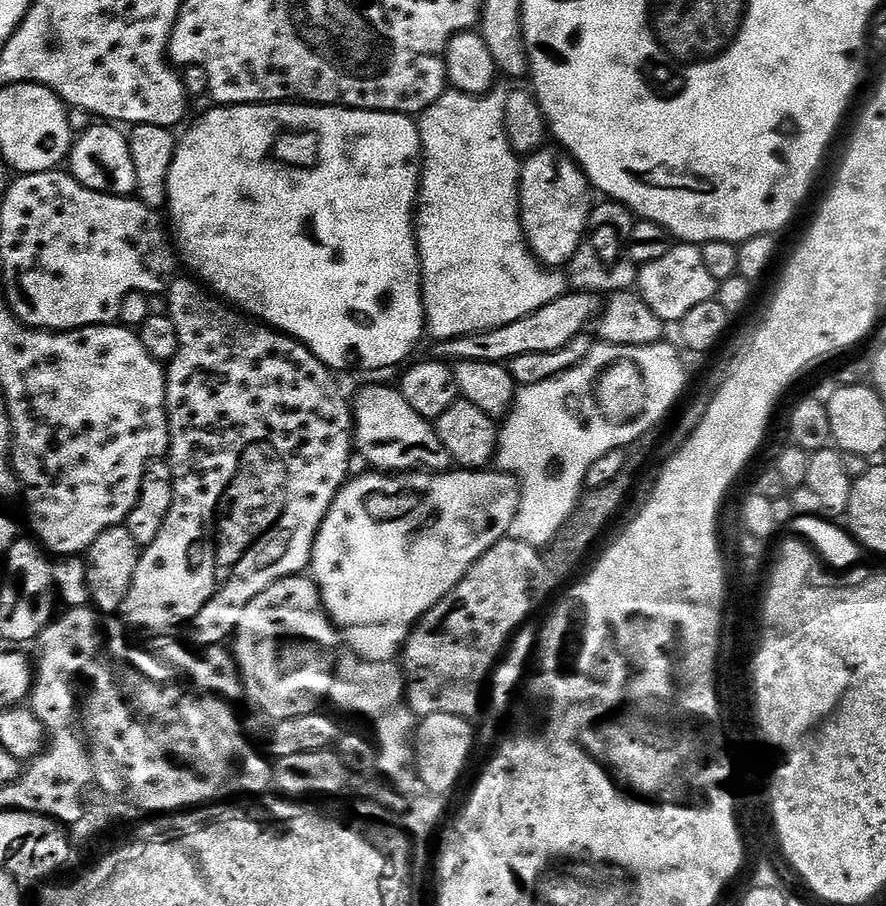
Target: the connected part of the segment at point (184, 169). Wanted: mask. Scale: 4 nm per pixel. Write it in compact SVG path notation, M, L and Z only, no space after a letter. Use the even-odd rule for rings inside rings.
M299 102L214 106L197 120L200 121L185 136L179 137L168 179L166 212L172 215L170 228L174 233L179 259L183 263L185 260L217 297L267 324L269 328L294 337L333 373L341 374L351 368L376 372L379 368L392 368L400 363L403 365L403 360L415 350L416 343L426 336L420 248L416 245L414 223L422 167L419 123L412 116L397 112L367 112L361 108L333 108L330 104Z

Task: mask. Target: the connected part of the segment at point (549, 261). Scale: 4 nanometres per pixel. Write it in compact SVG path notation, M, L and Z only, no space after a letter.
M545 146L523 161L520 170L520 223L524 225L524 239L528 241L533 256L544 267L560 270L574 258L578 246L585 239L584 232L589 231L588 216L594 207L591 195L593 193L583 170L563 148Z

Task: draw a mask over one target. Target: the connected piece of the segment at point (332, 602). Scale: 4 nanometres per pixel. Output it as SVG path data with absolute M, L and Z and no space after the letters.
M368 470L365 476L353 475L334 498L334 502L318 530L316 541L312 547L310 565L310 576L316 581L316 587L320 590L320 601L324 604L324 611L328 613L328 619L336 625L337 629L342 630L343 643L345 640L352 647L349 649L355 655L370 662L391 661L393 658L399 657L414 625L450 590L454 590L454 586L458 586L458 582L468 573L470 566L474 562L478 562L478 558L482 558L482 554L486 554L486 550L490 550L511 533L512 523L518 514L519 501L520 481L511 476L509 472L499 470L449 470L446 472L413 470L395 474Z

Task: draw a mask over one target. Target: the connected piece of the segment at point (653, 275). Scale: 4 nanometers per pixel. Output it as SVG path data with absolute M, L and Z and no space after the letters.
M676 242L670 254L649 264L639 265L636 288L640 299L650 306L650 310L654 310L654 314L658 314L665 325L676 326L682 318L686 318L686 314L690 314L690 310L694 310L694 306L716 299L718 282L708 273L699 246Z

